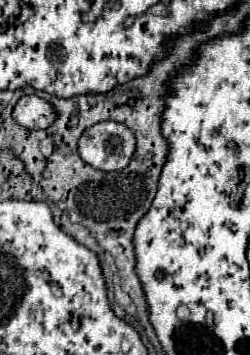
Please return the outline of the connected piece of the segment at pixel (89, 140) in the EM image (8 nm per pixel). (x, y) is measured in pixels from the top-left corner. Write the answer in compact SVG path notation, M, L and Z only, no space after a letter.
M112 120L98 122L86 129L78 152L86 164L102 172L116 172L128 166L136 150L136 138L128 126Z

